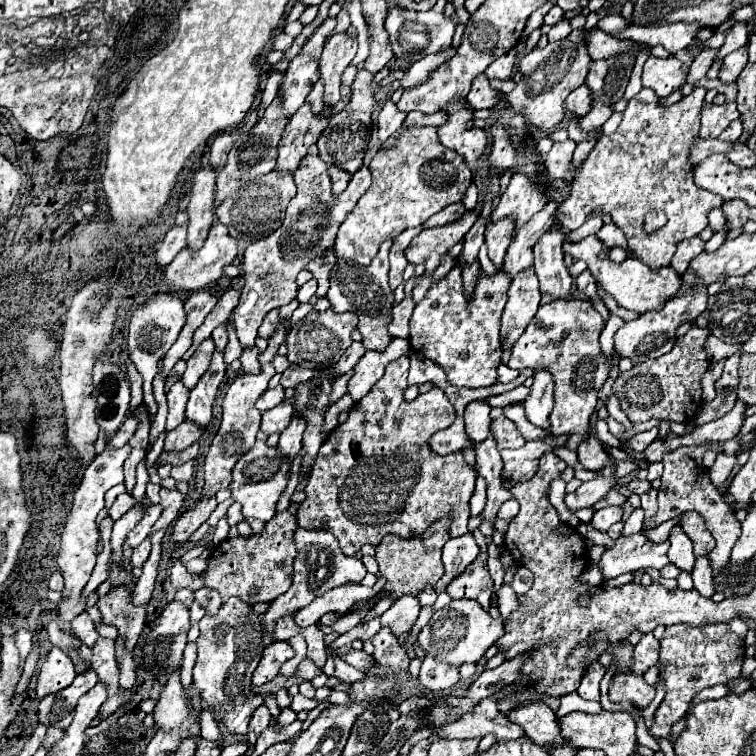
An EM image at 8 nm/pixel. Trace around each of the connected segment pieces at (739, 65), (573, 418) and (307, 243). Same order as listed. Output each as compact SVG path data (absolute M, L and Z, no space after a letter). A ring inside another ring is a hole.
M743 46L723 58L721 68L719 68L719 80L723 84L733 84L739 78L745 64L747 64L747 46Z
M553 300L551 304L539 306L535 318L529 322L527 330L521 334L521 338L513 344L513 350L511 350L509 368L513 368L513 370L531 368L531 370L551 372L551 376L555 380L555 408L549 418L551 434L555 434L555 436L571 434L571 438L575 438L575 444L579 444L581 438L589 436L587 430L589 430L591 414L595 412L595 406L597 406L597 392L609 374L607 358L603 356L601 346L599 346L599 334L601 334L603 326L605 326L605 320L591 306L589 300L571 300L571 302Z
M315 144L307 150L305 158L299 162L293 176L295 176L297 188L305 188L305 190L297 190L297 192L309 192L309 194L297 194L297 196L307 196L307 200L301 202L295 196L287 206L287 216L285 216L283 226L279 230L275 230L273 234L269 234L267 238L261 238L257 242L249 244L245 254L243 254L241 268L243 268L245 286L243 286L237 308L233 310L231 320L235 324L239 342L247 348L255 346L257 328L261 326L263 316L269 310L281 308L281 306L289 304L291 300L295 300L295 296L297 296L297 284L295 284L297 274L313 258L317 258L323 250L327 250L335 244L335 234L337 234L337 228L341 226L343 218L357 204L361 194L371 186L371 172L369 172L367 166L363 166L357 174L353 174L351 184L345 192L333 194L327 164L319 158ZM315 186L321 188L317 192L317 202L315 202Z

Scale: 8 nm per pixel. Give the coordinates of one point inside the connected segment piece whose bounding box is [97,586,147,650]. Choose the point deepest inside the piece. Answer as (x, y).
(117, 608)

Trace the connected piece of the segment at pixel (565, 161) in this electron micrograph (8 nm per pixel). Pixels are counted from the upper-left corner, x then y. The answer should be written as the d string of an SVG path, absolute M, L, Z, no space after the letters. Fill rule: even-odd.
M573 140L555 142L553 148L549 150L549 154L545 156L545 168L553 180L567 178L567 174L571 174L571 154L573 154L575 146L577 144Z

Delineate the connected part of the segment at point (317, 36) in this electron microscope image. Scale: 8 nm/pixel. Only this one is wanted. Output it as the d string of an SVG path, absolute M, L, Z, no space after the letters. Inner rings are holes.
M327 18L323 22L323 26L307 40L307 44L303 46L303 52L289 64L289 68L285 72L285 80L279 90L283 94L283 106L285 106L287 114L293 116L303 106L309 90L317 82L319 58L321 58L325 42L333 34L335 26L337 26L335 18Z

